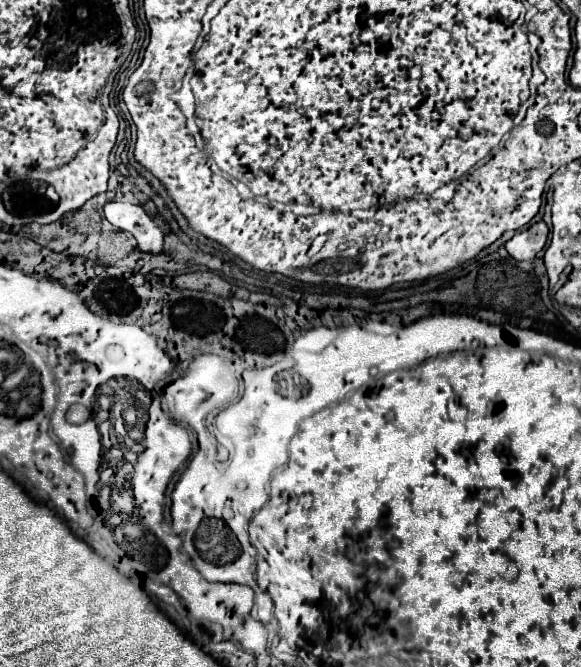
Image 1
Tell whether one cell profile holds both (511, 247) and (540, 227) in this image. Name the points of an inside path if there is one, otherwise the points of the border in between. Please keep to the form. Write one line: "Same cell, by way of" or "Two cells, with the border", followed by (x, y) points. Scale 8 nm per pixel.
Same cell, by way of (527, 246), (532, 234)

